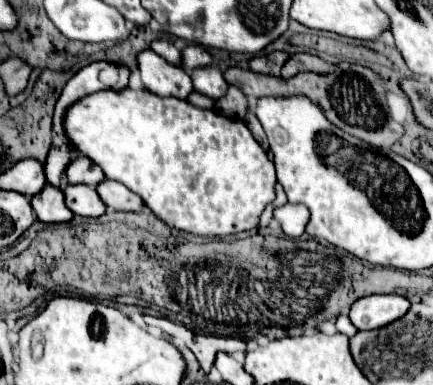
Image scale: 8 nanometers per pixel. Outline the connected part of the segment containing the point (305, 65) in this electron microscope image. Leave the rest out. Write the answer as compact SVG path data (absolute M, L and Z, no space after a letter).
M294 53L294 55L290 55L288 63L284 63L284 67L282 67L282 77L284 77L284 79L290 79L292 75L296 75L296 73L300 73L300 71L328 73L328 71L332 71L332 65L326 63L324 59L320 59L318 55Z

